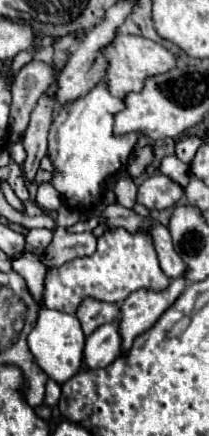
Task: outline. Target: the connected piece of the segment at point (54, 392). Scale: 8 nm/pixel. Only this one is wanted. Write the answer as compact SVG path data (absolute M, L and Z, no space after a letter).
M47 381L47 385L45 385L45 405L49 405L49 407L53 407L53 405L57 405L57 401L59 401L59 397L61 397L61 387L55 383L55 381Z

